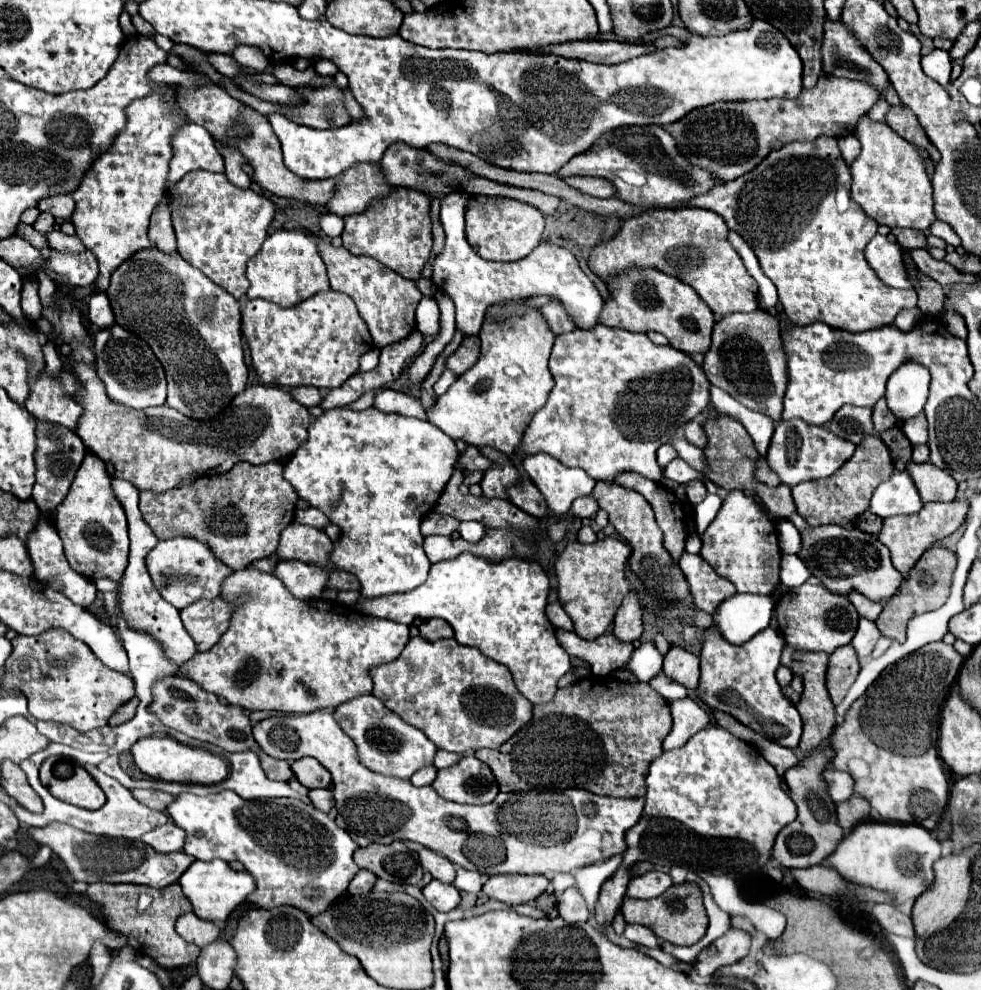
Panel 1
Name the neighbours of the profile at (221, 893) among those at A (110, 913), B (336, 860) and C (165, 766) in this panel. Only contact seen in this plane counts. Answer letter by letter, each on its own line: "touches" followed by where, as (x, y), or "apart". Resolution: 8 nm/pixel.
A: touches (190, 903)
B: touches (254, 883)
C: apart

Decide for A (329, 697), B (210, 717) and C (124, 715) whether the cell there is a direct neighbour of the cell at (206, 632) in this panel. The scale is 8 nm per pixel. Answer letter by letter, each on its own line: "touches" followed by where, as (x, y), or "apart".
A: touches (226, 628)
B: apart
C: apart

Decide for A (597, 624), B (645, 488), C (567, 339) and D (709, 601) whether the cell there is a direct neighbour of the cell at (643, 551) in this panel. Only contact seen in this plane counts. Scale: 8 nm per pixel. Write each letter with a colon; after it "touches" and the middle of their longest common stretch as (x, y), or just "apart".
A: touches (629, 546)
B: touches (653, 516)
C: touches (605, 481)
D: touches (684, 577)

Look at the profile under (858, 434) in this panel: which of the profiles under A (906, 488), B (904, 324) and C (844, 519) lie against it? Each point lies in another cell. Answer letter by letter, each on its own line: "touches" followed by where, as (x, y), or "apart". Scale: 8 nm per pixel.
A: apart
B: apart
C: touches (865, 437)

